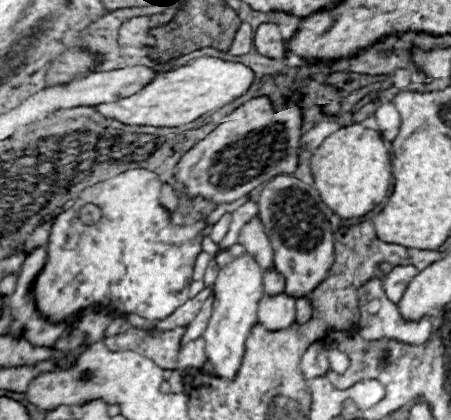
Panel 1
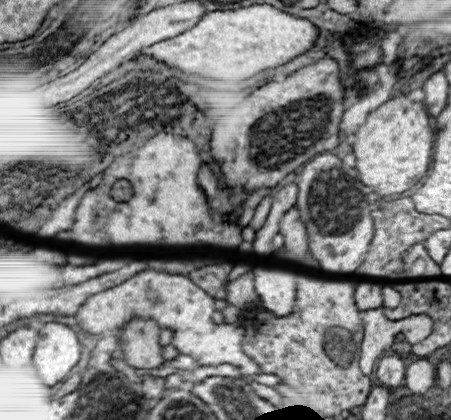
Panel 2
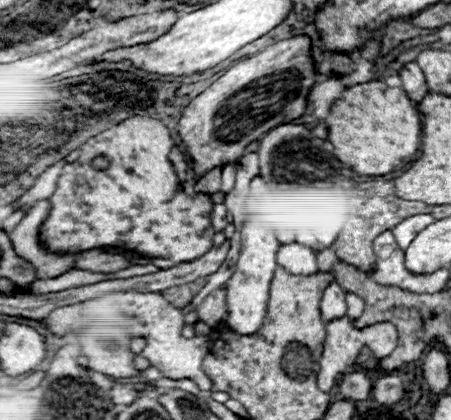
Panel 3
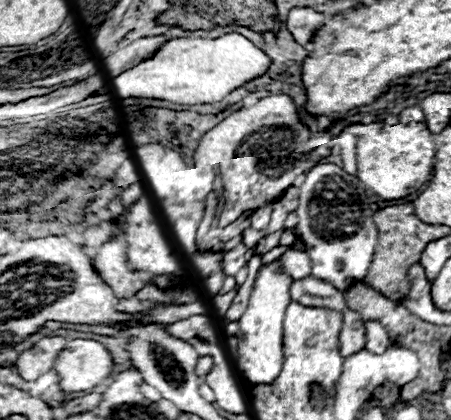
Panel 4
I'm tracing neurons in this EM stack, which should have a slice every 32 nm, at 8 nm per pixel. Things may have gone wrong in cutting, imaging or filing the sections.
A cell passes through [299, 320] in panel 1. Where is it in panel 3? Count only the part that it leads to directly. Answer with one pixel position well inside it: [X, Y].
[447, 316]

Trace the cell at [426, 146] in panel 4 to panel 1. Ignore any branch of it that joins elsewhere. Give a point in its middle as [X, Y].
[352, 172]

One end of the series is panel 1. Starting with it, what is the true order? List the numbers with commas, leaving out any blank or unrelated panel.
1, 2, 3, 4

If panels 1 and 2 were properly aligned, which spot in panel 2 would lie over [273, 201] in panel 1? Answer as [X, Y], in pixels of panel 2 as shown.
[313, 182]

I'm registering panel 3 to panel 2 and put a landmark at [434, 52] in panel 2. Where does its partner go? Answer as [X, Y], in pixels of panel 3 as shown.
[405, 44]

